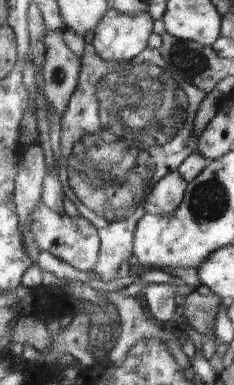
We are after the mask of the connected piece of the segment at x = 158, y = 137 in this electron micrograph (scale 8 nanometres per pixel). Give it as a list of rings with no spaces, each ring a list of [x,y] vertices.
[[[85,43],[84,45],[84,53],[80,61],[78,85],[76,91],[72,94],[72,97],[70,97],[68,105],[66,105],[64,115],[61,117],[61,158],[56,165],[56,169],[59,170],[59,181],[65,197],[74,203],[79,215],[87,219],[91,224],[94,224],[99,231],[101,247],[99,250],[99,259],[95,264],[94,273],[96,273],[103,281],[112,281],[116,275],[118,275],[120,263],[128,261],[134,253],[135,228],[139,219],[146,212],[144,202],[148,198],[150,191],[154,188],[154,185],[163,178],[164,175],[170,174],[171,171],[178,170],[191,154],[198,151],[198,142],[194,142],[193,134],[194,118],[200,107],[200,103],[202,103],[202,100],[206,97],[207,93],[195,85],[192,85],[192,83],[186,83],[183,88],[183,82],[186,81],[180,77],[180,71],[178,71],[176,67],[166,65],[166,61],[164,61],[164,57],[162,57],[159,49],[145,47],[138,55],[136,55],[136,57],[134,57],[134,59],[131,59],[130,62],[116,62],[104,61],[104,59],[98,57],[98,53],[96,53],[93,43]]]

